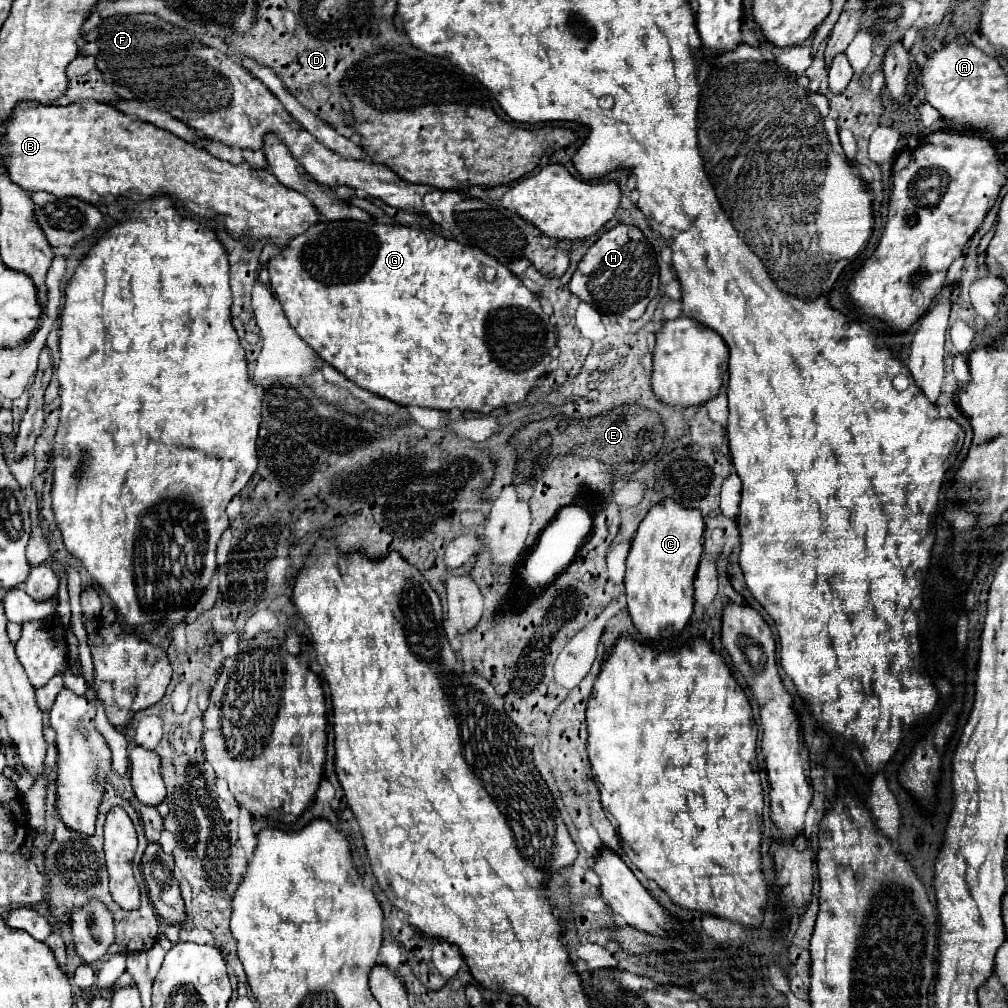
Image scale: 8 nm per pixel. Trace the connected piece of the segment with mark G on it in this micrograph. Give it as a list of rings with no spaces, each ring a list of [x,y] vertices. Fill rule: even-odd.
[[[320,221],[312,225],[300,237],[294,237],[276,257],[268,261],[270,285],[278,295],[278,301],[290,321],[292,329],[334,369],[338,369],[344,377],[348,377],[358,387],[386,397],[398,405],[410,407],[428,407],[428,409],[460,409],[460,411],[476,411],[488,415],[498,407],[506,407],[512,403],[522,403],[528,393],[536,387],[536,381],[542,379],[552,361],[552,351],[556,349],[556,331],[550,321],[550,315],[544,313],[540,305],[540,297],[532,293],[506,265],[498,263],[492,255],[482,251],[480,247],[462,245],[456,239],[444,237],[428,237],[422,229],[412,229],[404,225],[382,225],[382,223],[358,223],[358,221]],[[486,267],[496,269],[494,281],[484,277]]]

